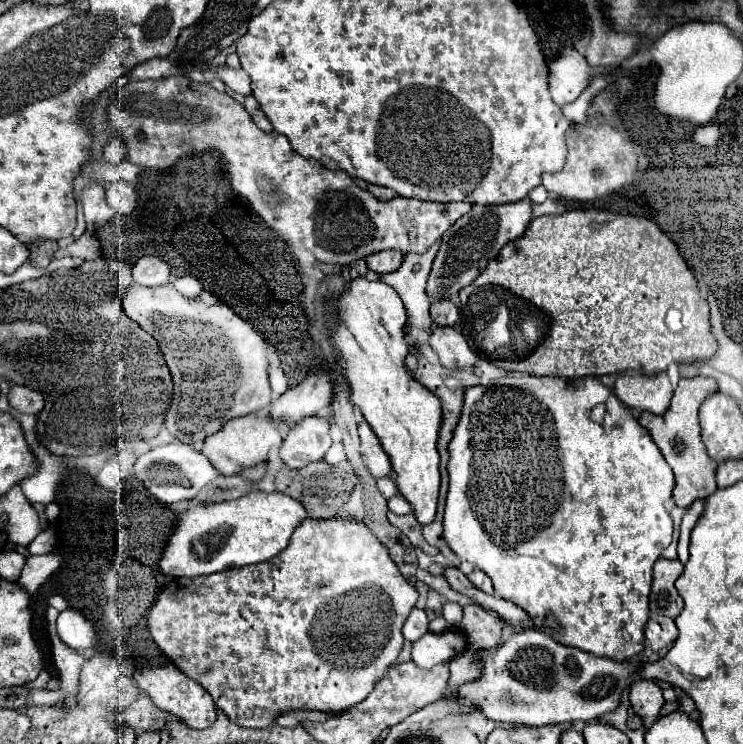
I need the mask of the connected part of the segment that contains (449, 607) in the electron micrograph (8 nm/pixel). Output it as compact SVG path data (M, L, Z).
M454 602L444 604L442 614L444 614L444 618L448 620L448 624L450 624L450 626L458 626L458 624L460 624L460 620L462 620L462 608L460 608L458 604L454 604Z

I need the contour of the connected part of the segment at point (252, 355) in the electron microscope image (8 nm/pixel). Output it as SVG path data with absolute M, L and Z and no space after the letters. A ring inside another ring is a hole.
M132 284L124 294L124 310L126 314L138 322L152 338L156 338L164 360L170 368L172 382L174 382L174 394L170 410L166 412L166 428L186 444L198 444L204 442L206 436L212 436L218 432L228 420L268 410L272 402L272 390L268 384L268 346L258 334L252 324L242 320L228 304L220 302L210 292L200 292L196 298L186 298L176 292L174 286L164 284L156 288L146 288Z

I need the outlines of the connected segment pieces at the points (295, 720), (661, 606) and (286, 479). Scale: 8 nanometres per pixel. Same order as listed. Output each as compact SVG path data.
M286 710L286 712L280 712L274 722L280 724L280 726L296 726L296 724L302 724L302 720L326 720L328 714L324 712L314 712L314 710Z
M658 558L654 564L654 584L650 592L650 612L658 612L670 618L676 618L684 608L684 600L680 598L674 582L682 574L684 566L678 560Z
M314 462L300 470L292 470L292 468L284 466L276 474L274 484L276 484L278 492L288 494L288 496L296 498L298 502L302 502L304 508L308 508L312 518L330 518L330 516L334 516L336 508L342 506L350 498L354 486L358 484L358 478L348 462L344 462L340 466L330 466L328 462Z

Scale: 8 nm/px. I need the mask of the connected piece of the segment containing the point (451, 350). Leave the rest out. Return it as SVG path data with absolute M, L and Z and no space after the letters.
M434 328L430 336L430 346L446 368L466 370L474 368L478 362L478 356L470 350L466 338L454 328Z

